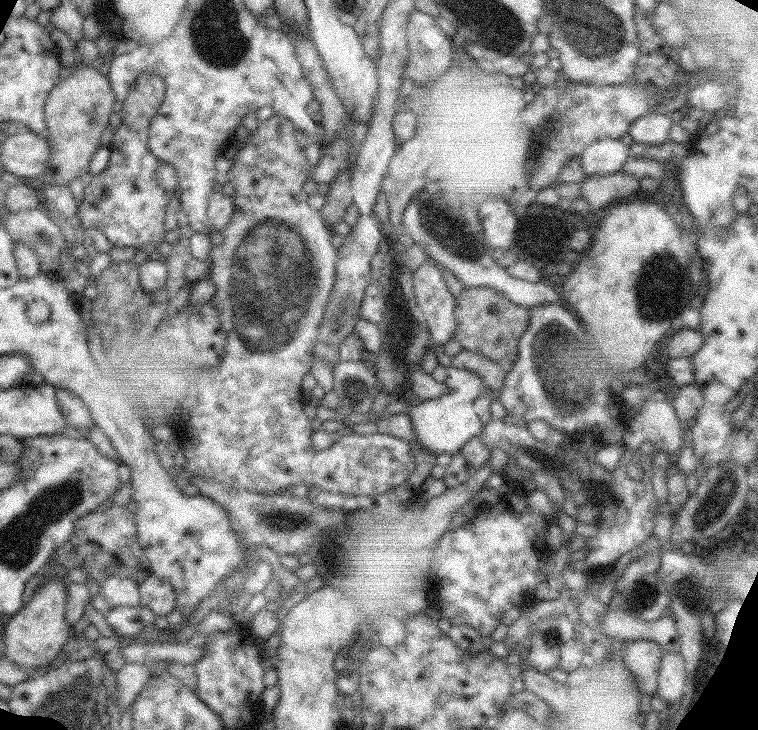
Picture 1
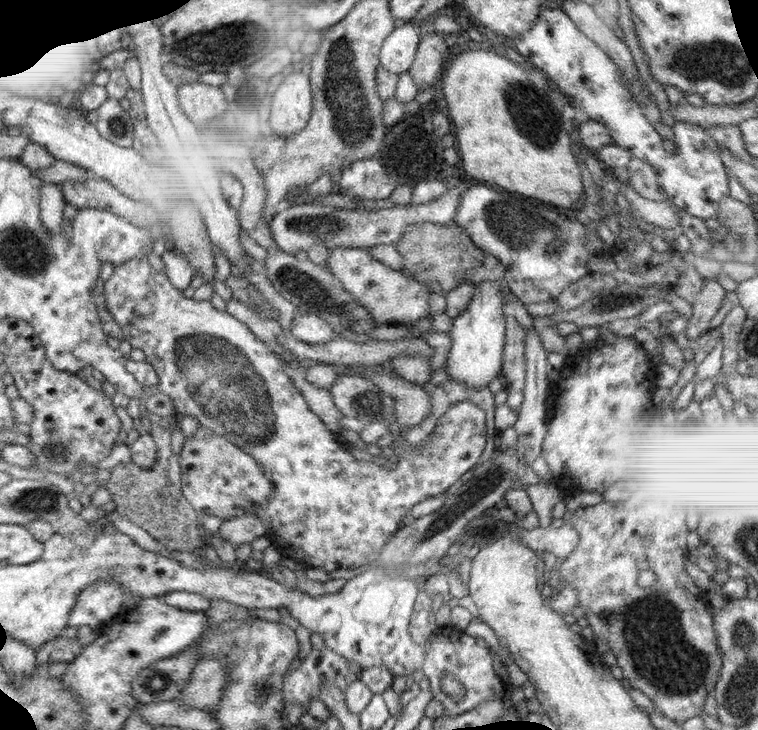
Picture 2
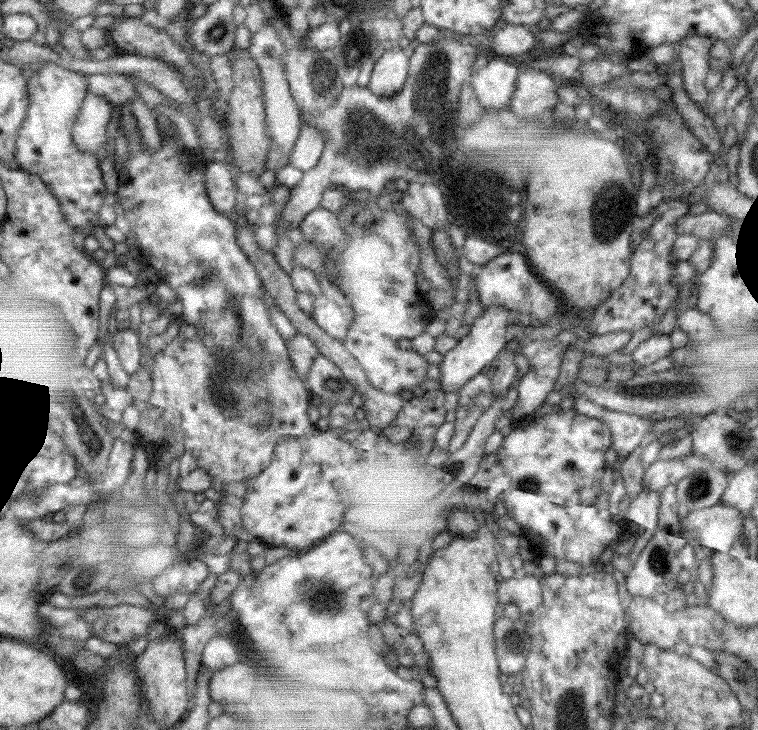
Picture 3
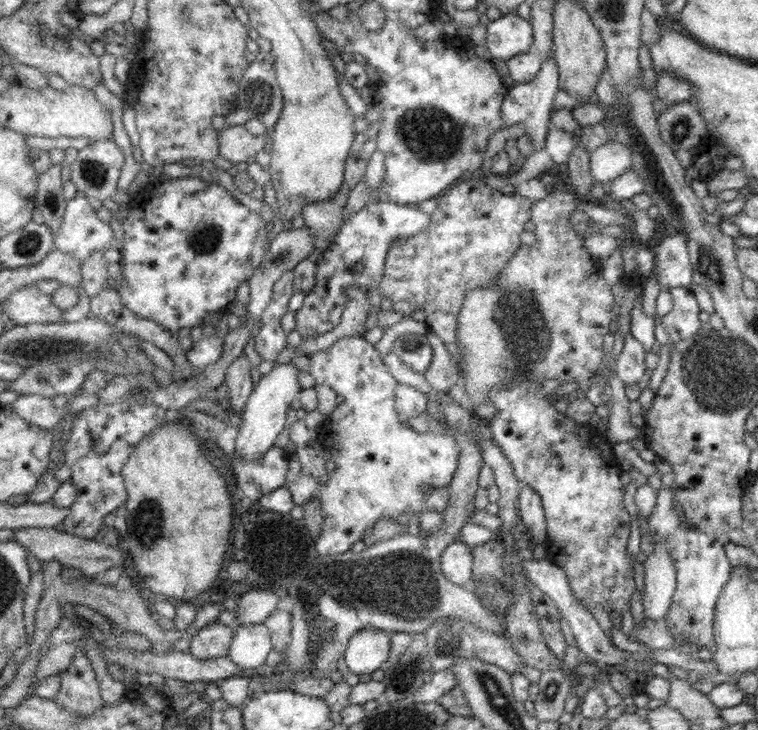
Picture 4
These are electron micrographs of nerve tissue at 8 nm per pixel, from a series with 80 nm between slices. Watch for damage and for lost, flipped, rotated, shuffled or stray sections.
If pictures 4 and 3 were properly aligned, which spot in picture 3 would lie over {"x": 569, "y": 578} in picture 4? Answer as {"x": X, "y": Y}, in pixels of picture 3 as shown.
{"x": 188, "y": 136}

